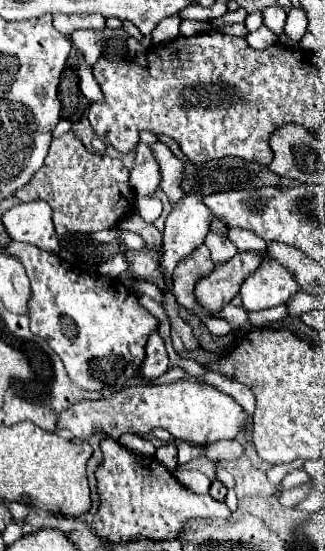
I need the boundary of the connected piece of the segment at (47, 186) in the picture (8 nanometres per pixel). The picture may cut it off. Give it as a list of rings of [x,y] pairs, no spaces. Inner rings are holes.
[[[72,134],[54,138],[40,172],[34,174],[30,184],[16,192],[16,198],[22,202],[44,200],[50,204],[54,216],[54,228],[62,240],[66,234],[74,232],[96,232],[104,228],[118,226],[126,216],[134,212],[134,190],[128,184],[130,170],[122,160],[88,152],[84,144]]]

